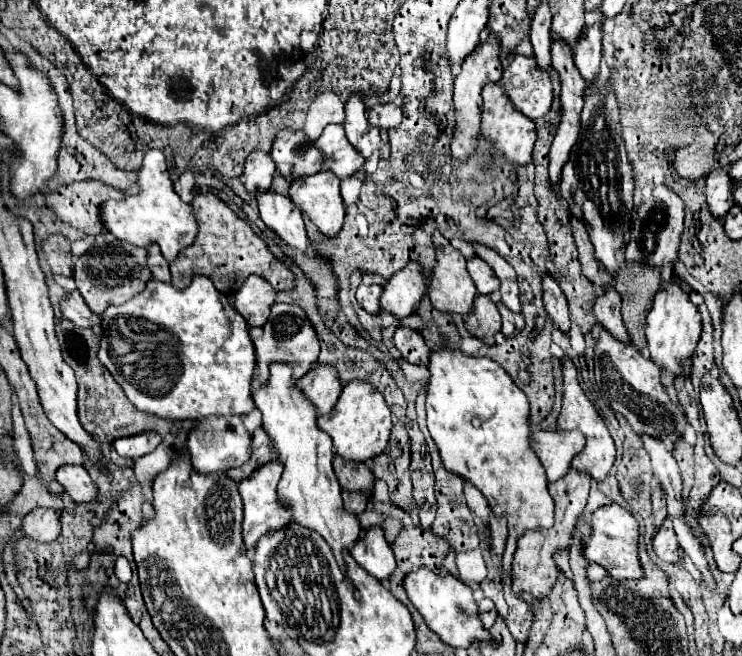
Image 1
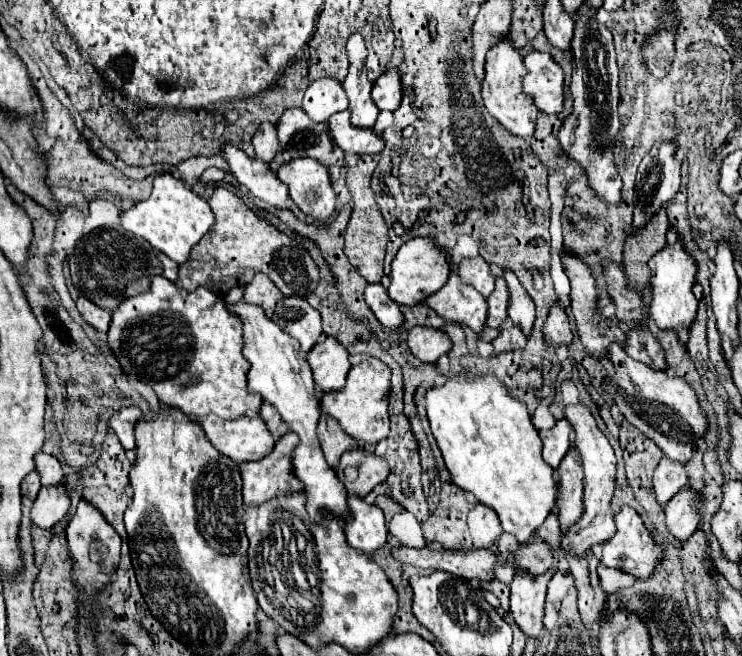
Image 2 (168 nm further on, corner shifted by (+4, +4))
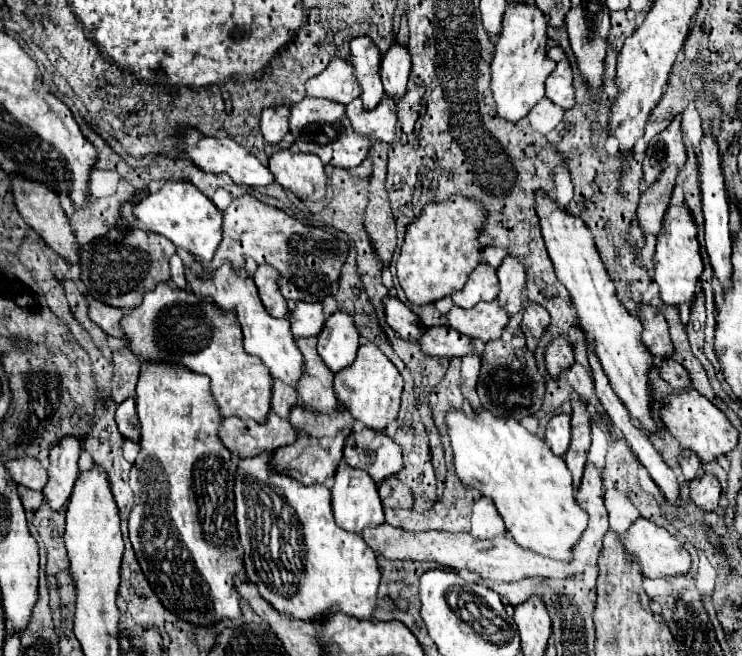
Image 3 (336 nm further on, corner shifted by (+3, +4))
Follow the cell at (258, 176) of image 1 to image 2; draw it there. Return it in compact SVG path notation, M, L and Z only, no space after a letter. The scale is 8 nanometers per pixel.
M263 122L255 136L253 136L253 148L255 148L255 156L261 158L263 162L271 162L279 150L279 140L277 140L277 130L273 124Z

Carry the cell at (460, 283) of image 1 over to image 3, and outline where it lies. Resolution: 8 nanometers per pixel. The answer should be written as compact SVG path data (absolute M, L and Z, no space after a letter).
M498 302L488 304L476 304L470 310L454 306L448 312L448 324L462 332L464 336L478 338L482 342L498 340L502 336L502 330L506 328L510 316Z

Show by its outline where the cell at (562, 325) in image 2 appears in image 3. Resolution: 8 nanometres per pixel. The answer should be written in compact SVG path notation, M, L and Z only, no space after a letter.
M556 338L548 350L546 350L546 368L548 374L558 380L562 372L566 372L566 362L570 362L570 366L574 364L574 352L570 348L570 344L564 338Z

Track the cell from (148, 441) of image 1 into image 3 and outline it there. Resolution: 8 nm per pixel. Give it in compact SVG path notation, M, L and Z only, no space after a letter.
M126 398L122 404L118 404L116 424L118 424L122 436L126 436L134 442L140 442L140 422L136 416L136 400L134 398Z

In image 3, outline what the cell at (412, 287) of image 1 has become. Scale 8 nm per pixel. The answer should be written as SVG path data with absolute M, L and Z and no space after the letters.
M454 194L450 196L448 200L444 202L430 202L422 208L420 212L422 216L418 216L408 228L406 228L406 238L404 238L404 244L402 244L402 250L400 250L400 258L398 258L398 282L406 294L406 298L412 302L412 304L432 304L440 298L446 298L446 296L452 296L452 292L458 292L470 272L480 266L484 262L482 258L482 244L478 240L480 236L480 230L486 222L486 210L484 206L476 200L476 198L466 198L466 196L460 196L460 194Z

